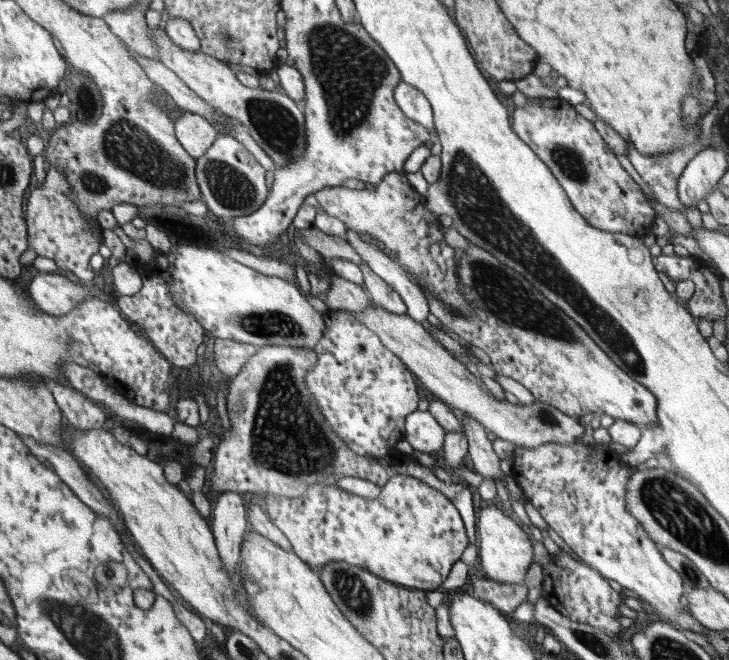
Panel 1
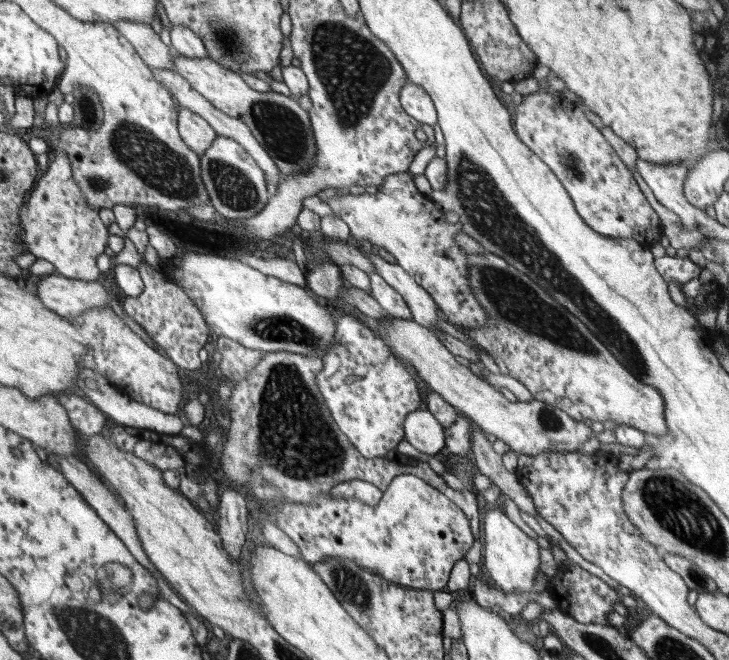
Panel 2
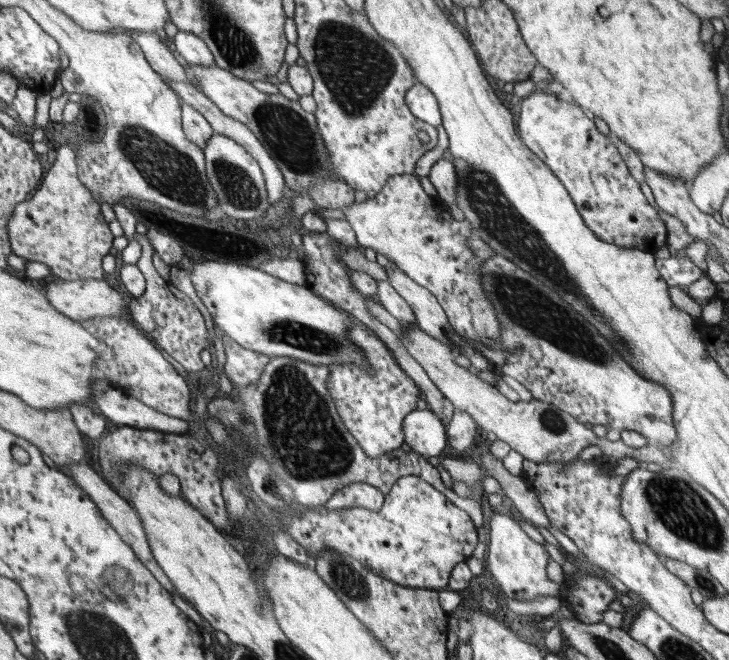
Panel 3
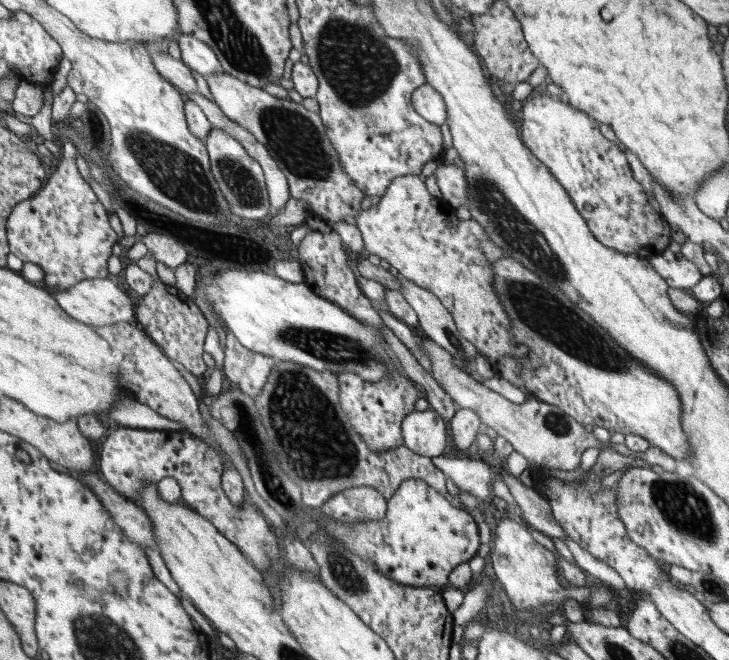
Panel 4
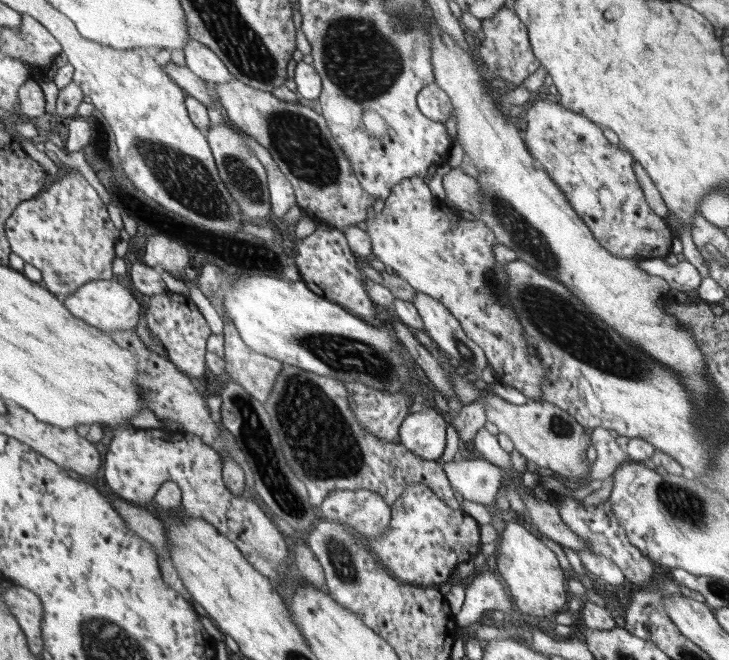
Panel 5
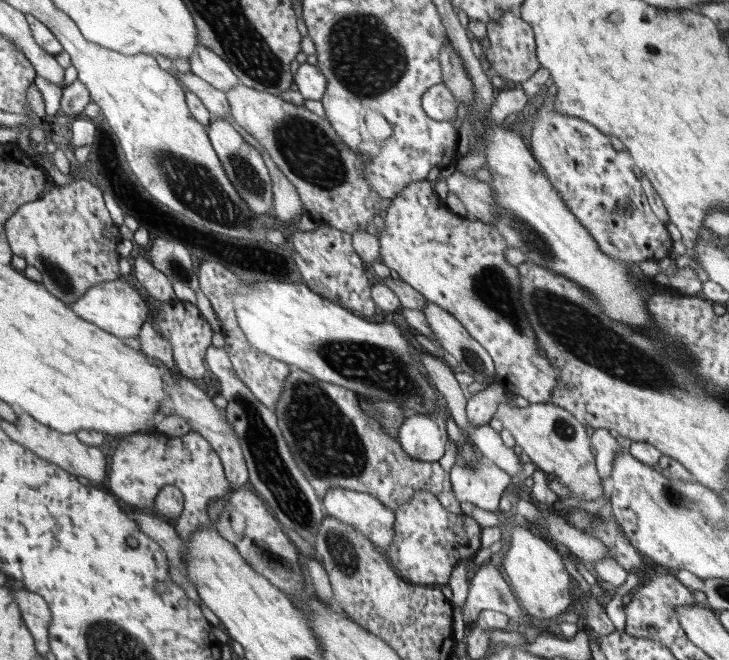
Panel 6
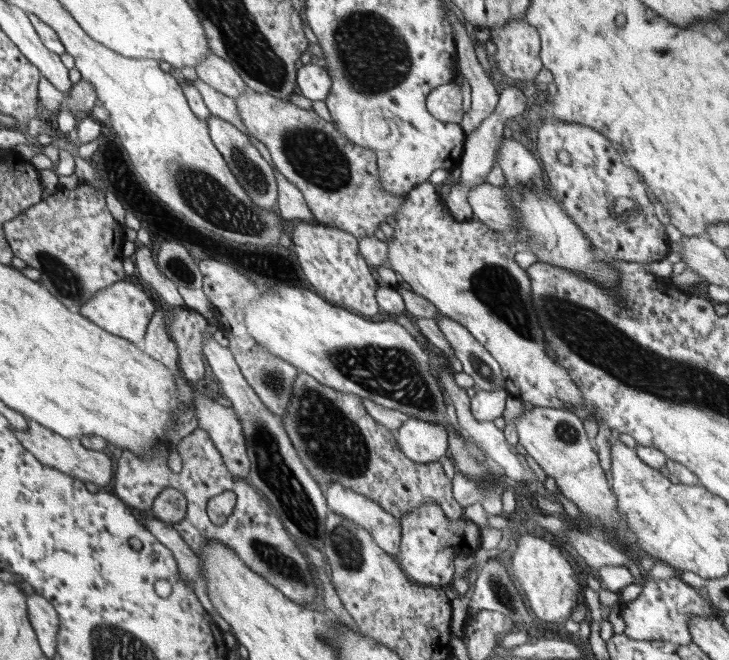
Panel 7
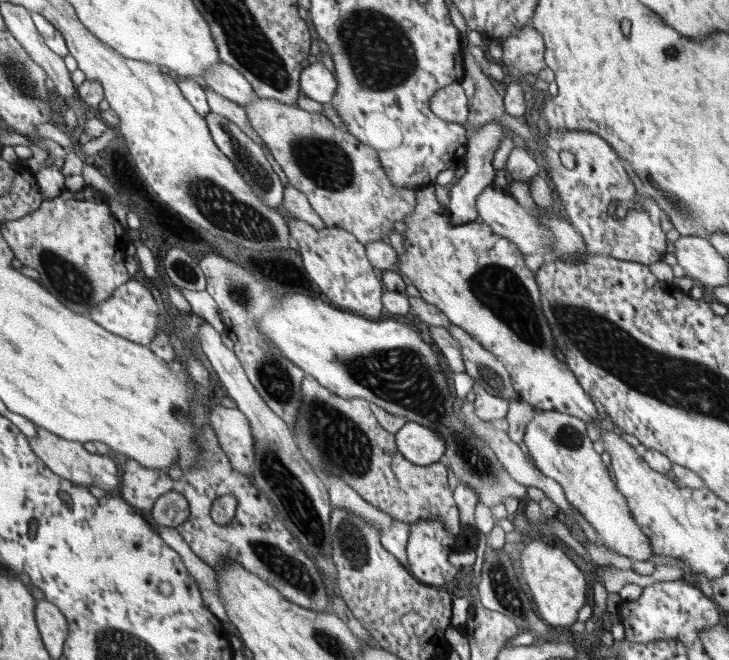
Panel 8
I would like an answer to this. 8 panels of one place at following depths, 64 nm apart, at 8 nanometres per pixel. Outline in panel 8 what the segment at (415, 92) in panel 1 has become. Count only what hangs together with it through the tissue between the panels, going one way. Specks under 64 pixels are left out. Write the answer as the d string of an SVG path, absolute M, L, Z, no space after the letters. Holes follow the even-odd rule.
M453 82L448 87L441 88L430 99L430 108L444 120L458 124L467 122L468 98L460 83Z

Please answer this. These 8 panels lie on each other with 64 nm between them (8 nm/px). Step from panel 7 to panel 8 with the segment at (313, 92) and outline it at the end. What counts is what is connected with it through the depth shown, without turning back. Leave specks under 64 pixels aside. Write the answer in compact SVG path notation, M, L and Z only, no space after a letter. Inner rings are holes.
M322 62L310 64L302 71L302 92L305 92L305 96L312 100L330 103L337 92L336 79Z

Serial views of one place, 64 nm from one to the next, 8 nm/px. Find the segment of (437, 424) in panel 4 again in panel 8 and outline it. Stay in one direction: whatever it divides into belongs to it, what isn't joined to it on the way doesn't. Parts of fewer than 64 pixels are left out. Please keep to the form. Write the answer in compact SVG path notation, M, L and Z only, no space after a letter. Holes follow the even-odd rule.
M409 421L398 432L397 443L398 449L409 461L421 466L443 461L448 452L448 445L442 434Z

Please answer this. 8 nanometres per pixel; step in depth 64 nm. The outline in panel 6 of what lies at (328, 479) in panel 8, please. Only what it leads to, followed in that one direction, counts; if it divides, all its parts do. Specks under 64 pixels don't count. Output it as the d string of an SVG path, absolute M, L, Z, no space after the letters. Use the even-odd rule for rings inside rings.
M334 487L323 496L322 502L330 518L344 521L345 524L353 525L358 532L362 532L368 537L380 550L388 548L394 540L394 522L395 514L389 508L386 508L382 501L368 492L356 492L345 488Z

